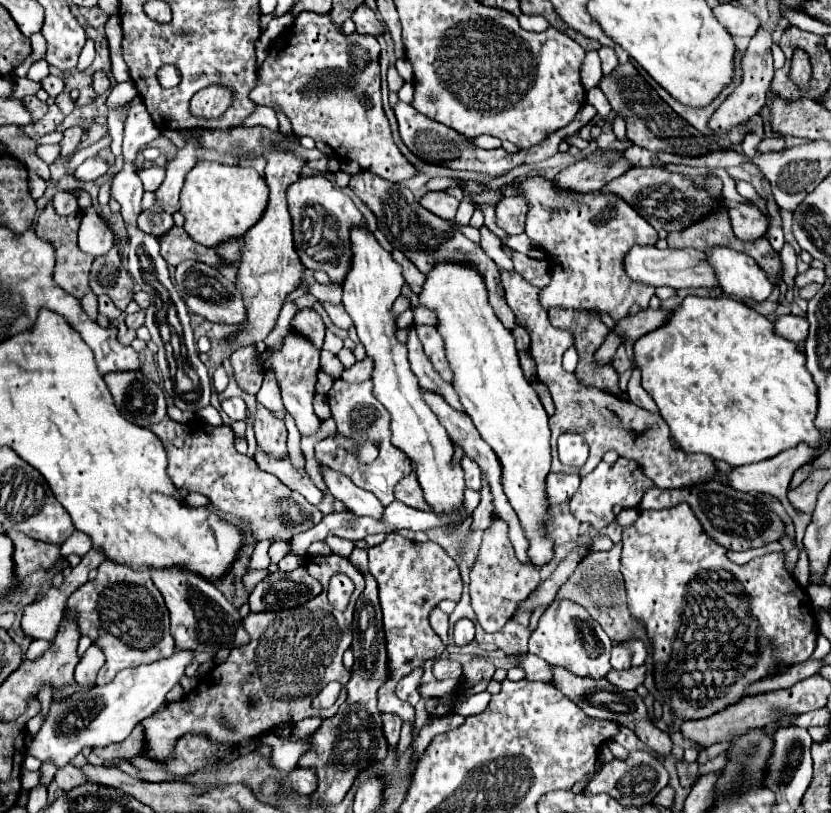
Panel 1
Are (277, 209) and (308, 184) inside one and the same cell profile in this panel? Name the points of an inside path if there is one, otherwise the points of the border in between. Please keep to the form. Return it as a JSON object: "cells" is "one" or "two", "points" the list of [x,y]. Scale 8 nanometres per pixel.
{"cells":"two","points":[[302,175],[297,181],[291,183],[286,188],[286,202],[288,203],[290,218],[292,219],[295,249],[308,270]]}

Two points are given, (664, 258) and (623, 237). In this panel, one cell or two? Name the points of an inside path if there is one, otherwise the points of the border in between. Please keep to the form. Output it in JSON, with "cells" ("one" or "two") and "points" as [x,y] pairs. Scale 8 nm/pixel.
{"cells":"two","points":[[655,244],[631,247],[625,253],[622,262],[625,273],[634,282],[656,288]]}

